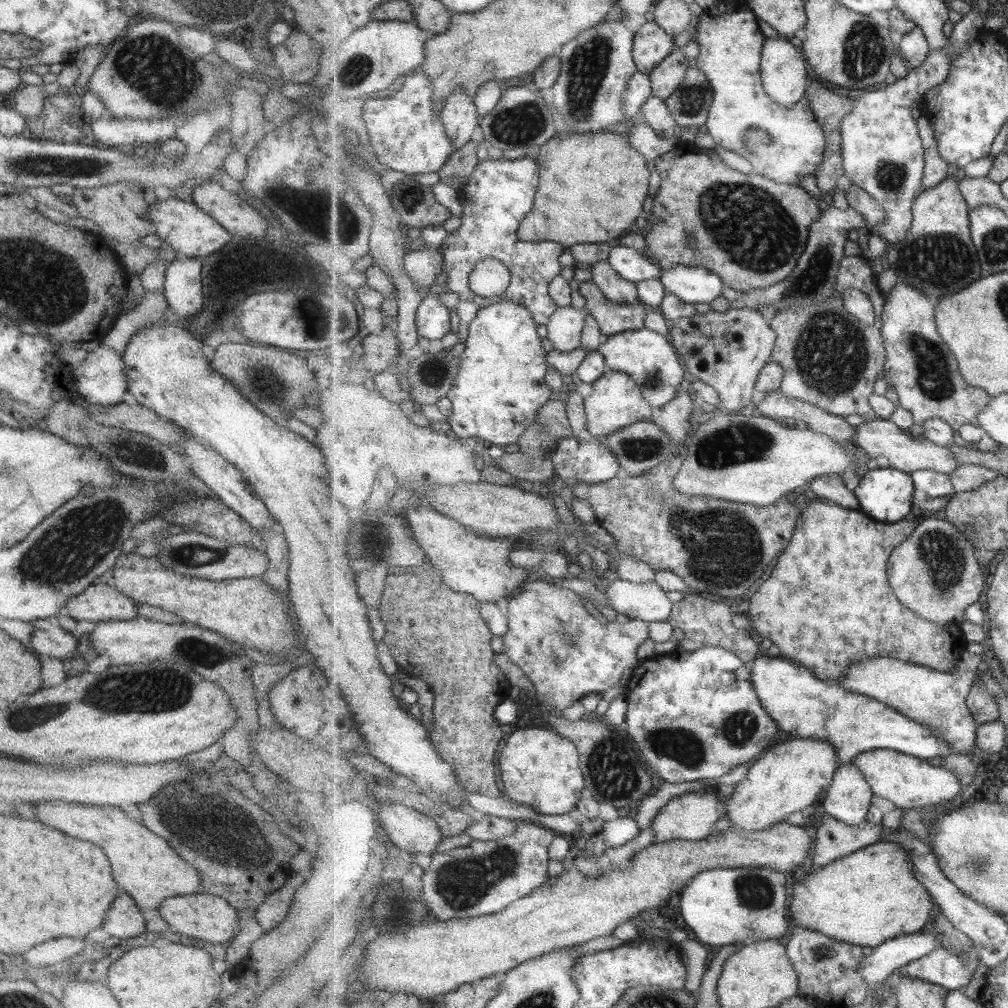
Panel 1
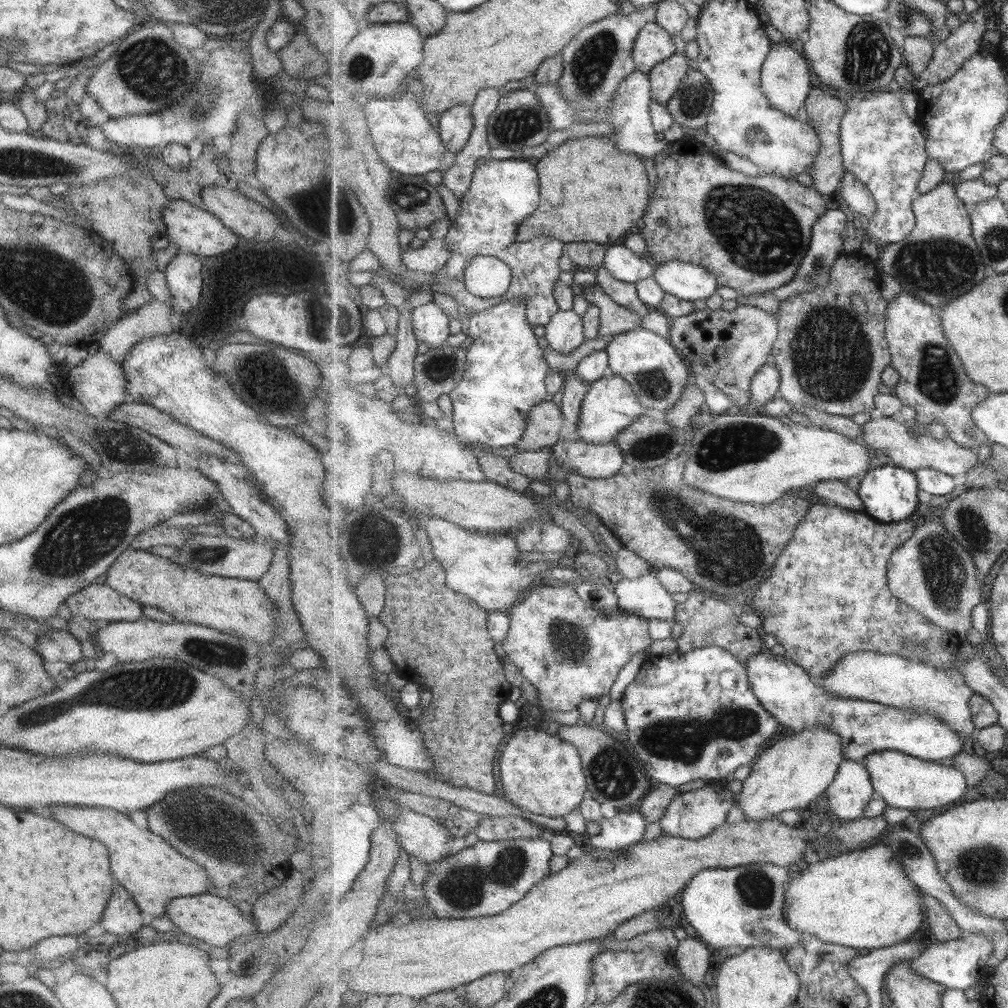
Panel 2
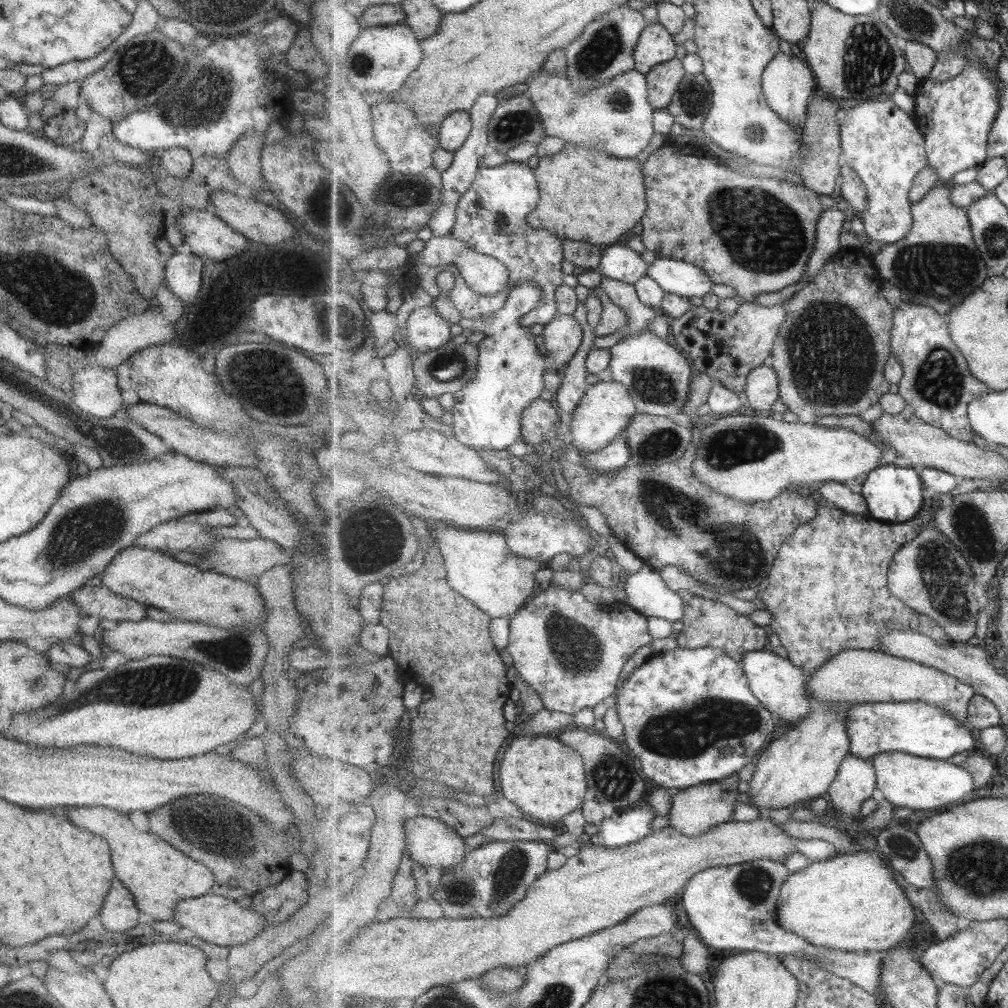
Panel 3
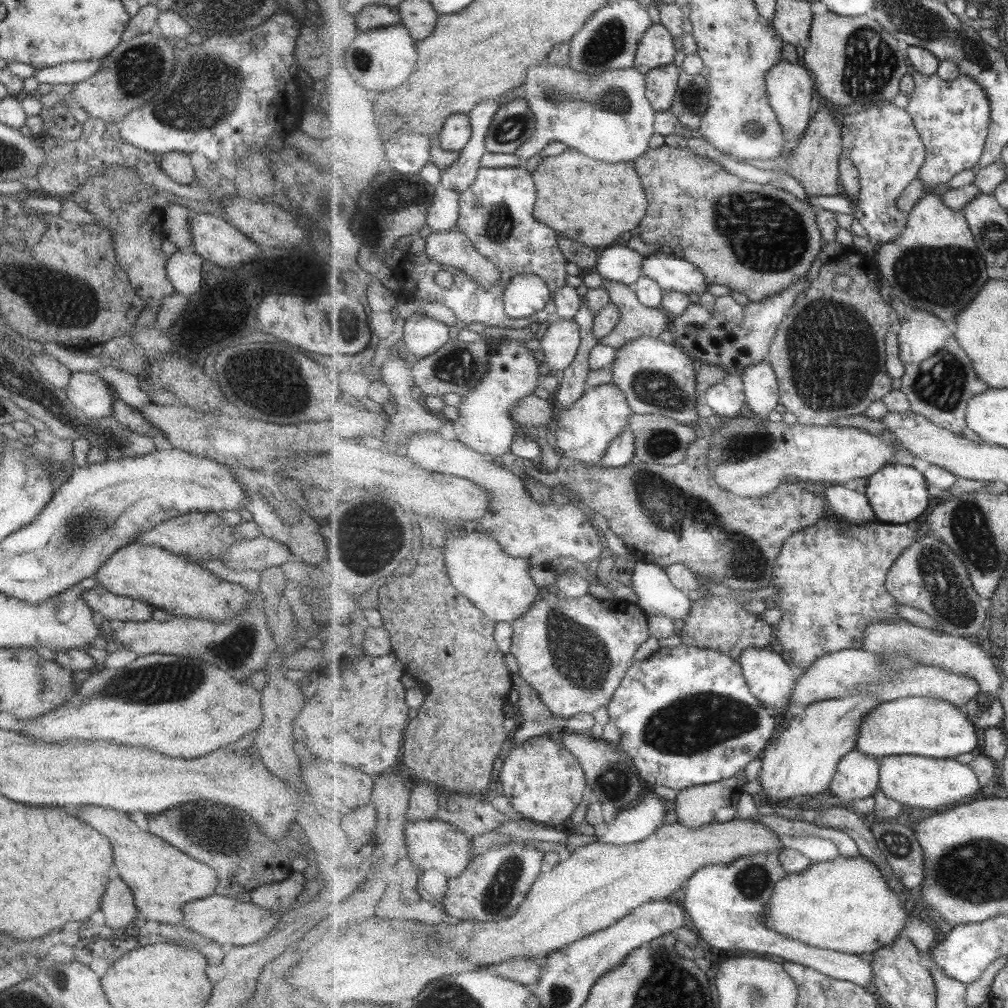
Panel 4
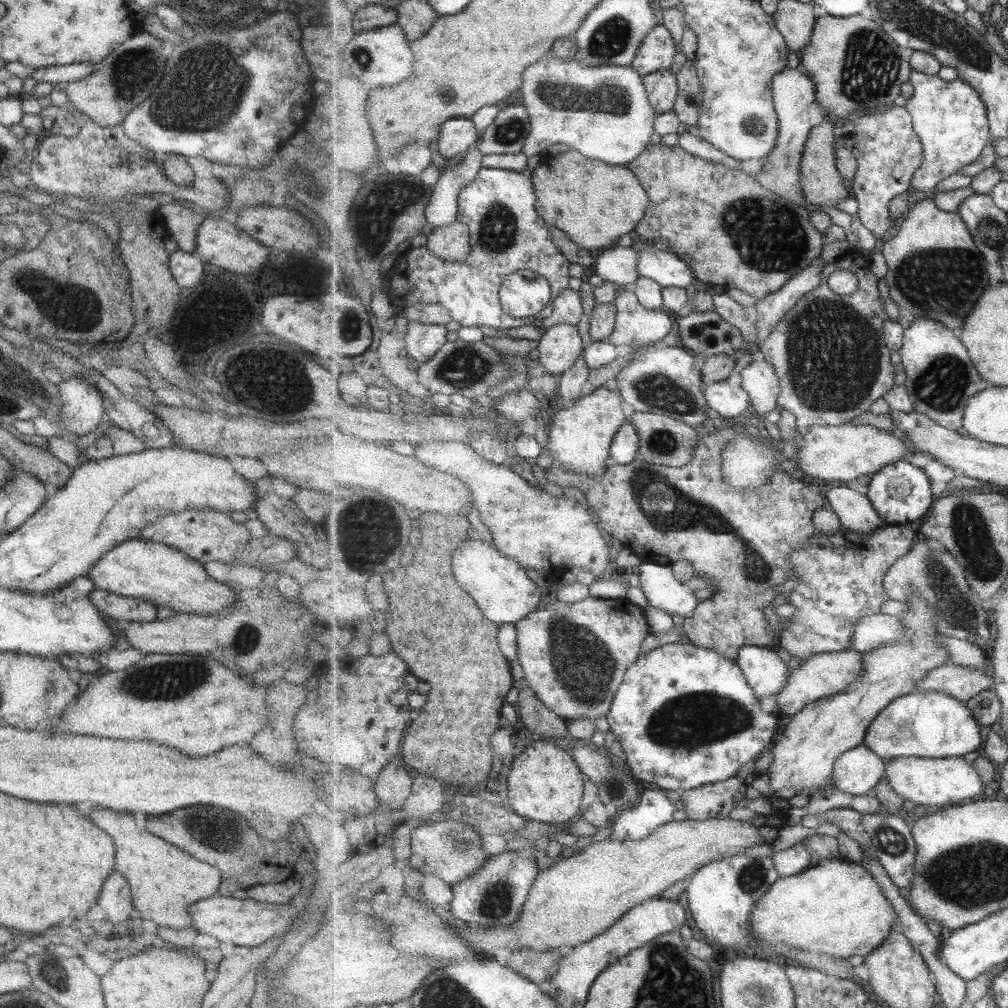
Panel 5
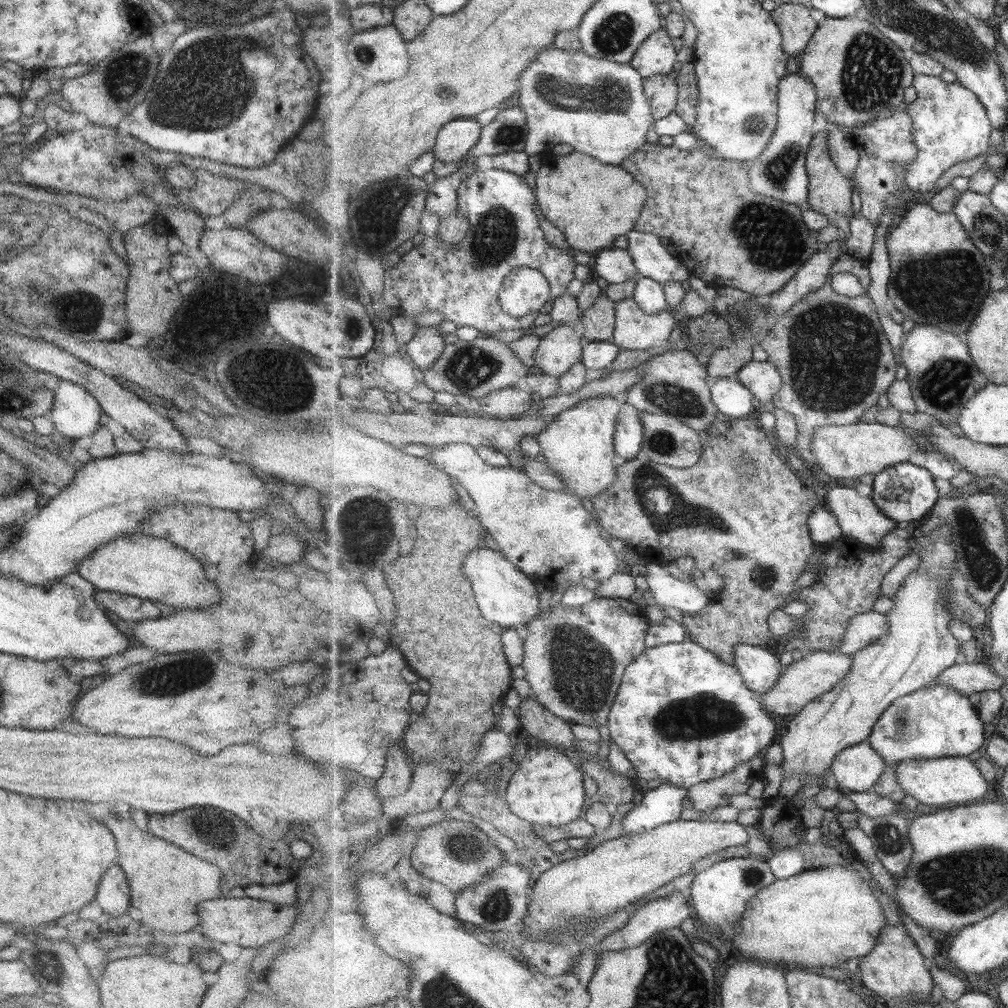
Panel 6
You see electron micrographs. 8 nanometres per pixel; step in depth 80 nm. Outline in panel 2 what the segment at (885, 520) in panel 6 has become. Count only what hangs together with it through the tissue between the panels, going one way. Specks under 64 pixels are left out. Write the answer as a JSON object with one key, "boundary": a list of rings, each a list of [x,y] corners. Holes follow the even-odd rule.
{"boundary":[[[841,479],[819,482],[811,490],[832,505],[838,505],[853,512],[866,513],[861,496],[857,491],[850,490],[846,482]]]}

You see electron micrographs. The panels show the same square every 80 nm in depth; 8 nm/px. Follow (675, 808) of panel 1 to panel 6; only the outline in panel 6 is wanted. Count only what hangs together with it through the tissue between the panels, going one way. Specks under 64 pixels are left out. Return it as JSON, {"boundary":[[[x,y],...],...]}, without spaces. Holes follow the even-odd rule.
{"boundary":[[[765,753],[727,773],[721,778],[702,782],[688,788],[688,799],[699,812],[717,810],[731,804],[731,796],[749,793],[750,788],[765,778]]]}

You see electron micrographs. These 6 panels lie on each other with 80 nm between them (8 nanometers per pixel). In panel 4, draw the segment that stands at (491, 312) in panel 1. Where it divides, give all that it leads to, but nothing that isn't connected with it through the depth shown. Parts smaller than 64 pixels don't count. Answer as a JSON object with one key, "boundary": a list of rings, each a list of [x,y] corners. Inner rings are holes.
{"boundary":[[[530,272],[519,273],[506,288],[506,315],[512,319],[527,319],[541,312],[551,298],[549,285]],[[500,339],[486,343],[488,371],[486,378],[462,397],[457,407],[459,417],[451,424],[452,435],[465,446],[485,454],[488,458],[509,453],[521,426],[513,418],[513,411],[522,400],[535,394],[539,386],[540,362],[523,341]]]}

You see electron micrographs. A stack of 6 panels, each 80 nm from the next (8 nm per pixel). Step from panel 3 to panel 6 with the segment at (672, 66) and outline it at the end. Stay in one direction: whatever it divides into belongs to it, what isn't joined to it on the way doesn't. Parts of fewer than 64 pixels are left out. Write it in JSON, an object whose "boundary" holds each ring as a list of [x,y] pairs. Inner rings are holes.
{"boundary":[[[651,76],[644,79],[644,89],[652,102],[655,120],[665,118],[676,112],[680,90],[678,81],[671,76]]]}

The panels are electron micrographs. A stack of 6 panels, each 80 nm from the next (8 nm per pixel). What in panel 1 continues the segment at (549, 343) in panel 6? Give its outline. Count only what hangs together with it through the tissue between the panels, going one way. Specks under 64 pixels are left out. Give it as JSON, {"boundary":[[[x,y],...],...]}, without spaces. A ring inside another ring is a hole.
{"boundary":[[[569,306],[558,307],[548,322],[548,340],[553,348],[571,352],[580,348],[586,323],[586,311]]]}

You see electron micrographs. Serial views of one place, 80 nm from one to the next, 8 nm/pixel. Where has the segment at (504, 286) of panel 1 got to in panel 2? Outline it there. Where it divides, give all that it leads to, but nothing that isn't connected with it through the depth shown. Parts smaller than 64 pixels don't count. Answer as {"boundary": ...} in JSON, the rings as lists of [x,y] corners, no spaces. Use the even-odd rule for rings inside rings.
{"boundary":[[[476,256],[465,271],[466,286],[471,294],[481,298],[501,297],[512,286],[512,271],[500,257]]]}

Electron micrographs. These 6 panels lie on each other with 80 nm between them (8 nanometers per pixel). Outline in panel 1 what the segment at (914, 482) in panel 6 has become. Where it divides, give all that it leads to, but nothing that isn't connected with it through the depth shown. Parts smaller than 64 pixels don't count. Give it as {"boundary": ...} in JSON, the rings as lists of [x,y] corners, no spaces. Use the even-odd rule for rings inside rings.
{"boundary":[[[891,466],[887,468],[871,468],[862,477],[860,485],[853,492],[855,492],[857,499],[860,499],[861,512],[871,519],[875,519],[876,522],[901,522],[914,508],[913,502],[911,502],[913,492],[915,492],[913,476]]]}

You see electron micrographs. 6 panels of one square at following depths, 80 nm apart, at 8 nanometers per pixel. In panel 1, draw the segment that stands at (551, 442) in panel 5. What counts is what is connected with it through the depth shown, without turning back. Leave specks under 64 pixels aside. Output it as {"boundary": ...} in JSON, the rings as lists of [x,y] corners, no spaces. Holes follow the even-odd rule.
{"boundary":[[[607,370],[593,385],[593,393],[585,399],[584,405],[588,416],[588,430],[599,440],[615,433],[616,430],[650,420],[654,408],[632,376],[613,370]]]}

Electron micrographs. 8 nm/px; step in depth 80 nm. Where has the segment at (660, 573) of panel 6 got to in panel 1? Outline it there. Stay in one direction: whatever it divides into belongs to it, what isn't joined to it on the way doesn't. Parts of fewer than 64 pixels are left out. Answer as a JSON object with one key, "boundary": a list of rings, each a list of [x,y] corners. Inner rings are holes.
{"boundary":[[[617,577],[605,592],[612,608],[610,613],[614,611],[629,620],[668,622],[673,613],[674,603],[655,581],[635,584]]]}

